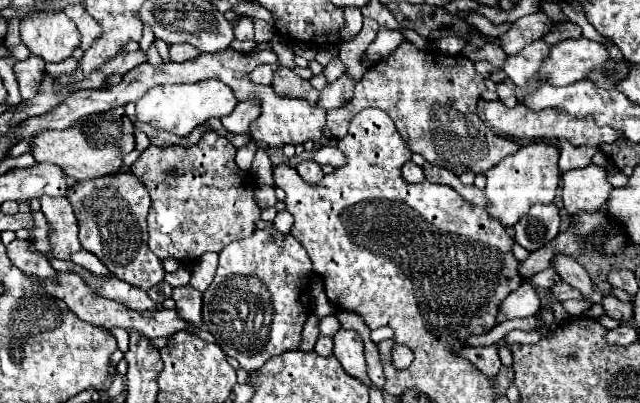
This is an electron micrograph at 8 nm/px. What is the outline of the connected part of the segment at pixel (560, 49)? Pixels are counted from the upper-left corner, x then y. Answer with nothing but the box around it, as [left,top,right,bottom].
[541,37,609,85]

